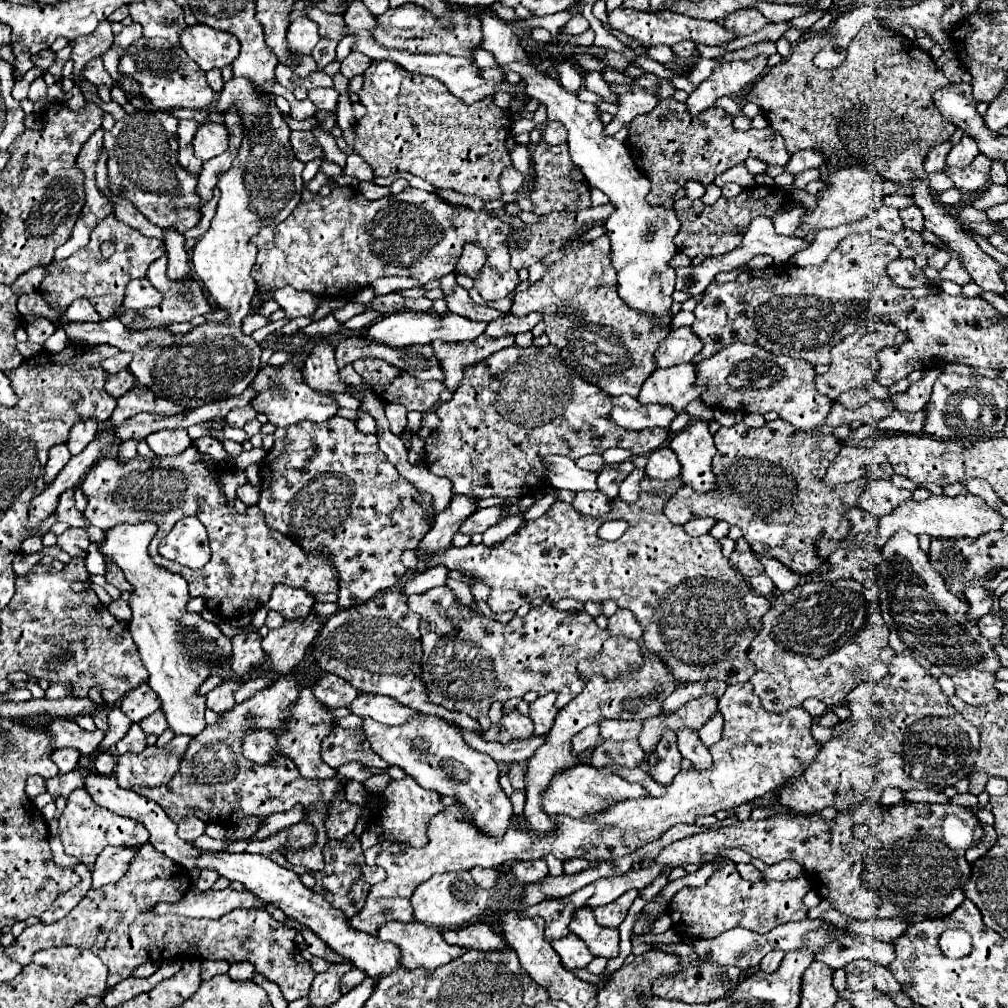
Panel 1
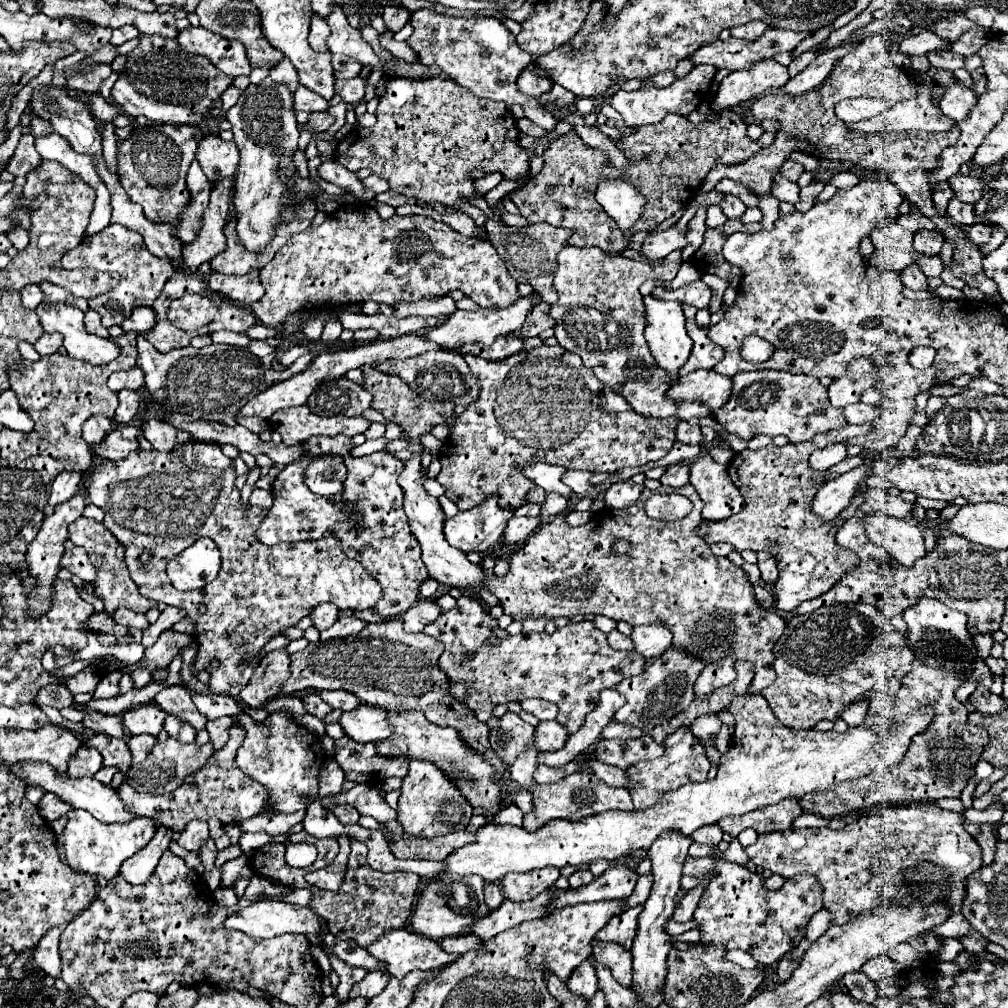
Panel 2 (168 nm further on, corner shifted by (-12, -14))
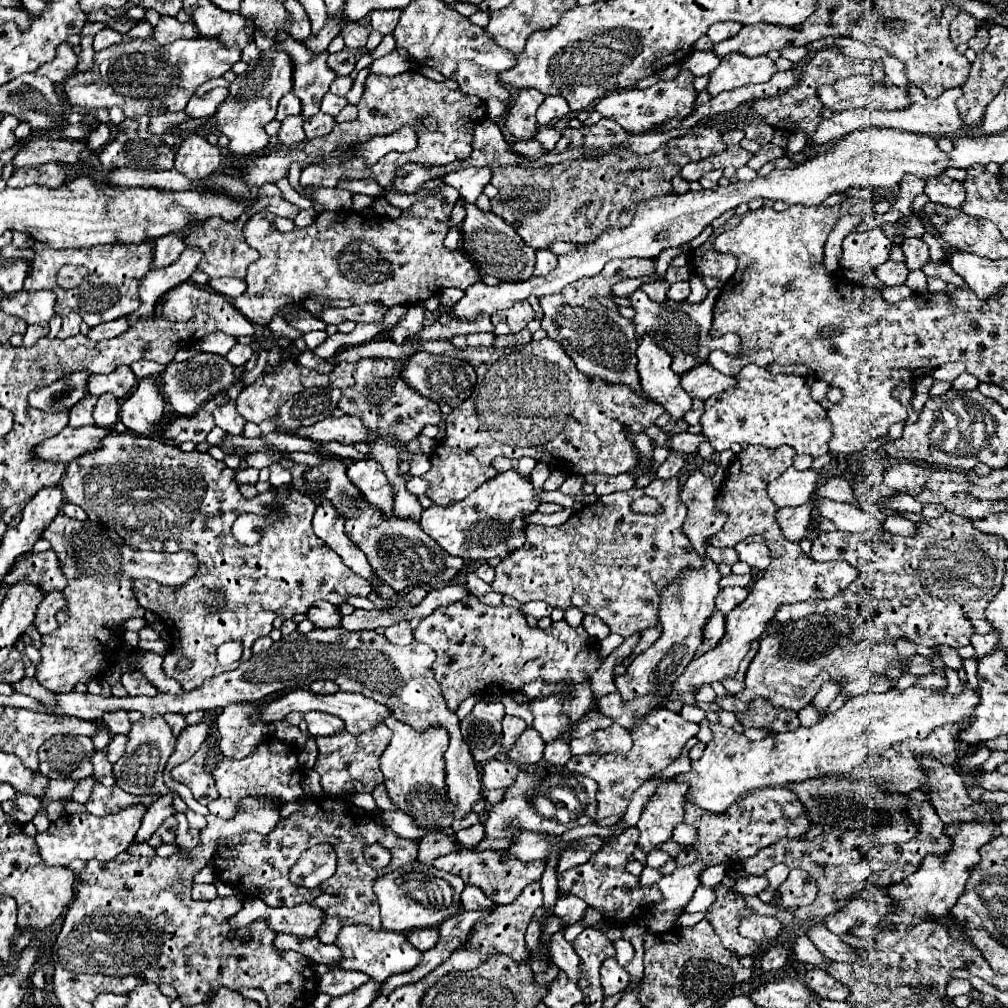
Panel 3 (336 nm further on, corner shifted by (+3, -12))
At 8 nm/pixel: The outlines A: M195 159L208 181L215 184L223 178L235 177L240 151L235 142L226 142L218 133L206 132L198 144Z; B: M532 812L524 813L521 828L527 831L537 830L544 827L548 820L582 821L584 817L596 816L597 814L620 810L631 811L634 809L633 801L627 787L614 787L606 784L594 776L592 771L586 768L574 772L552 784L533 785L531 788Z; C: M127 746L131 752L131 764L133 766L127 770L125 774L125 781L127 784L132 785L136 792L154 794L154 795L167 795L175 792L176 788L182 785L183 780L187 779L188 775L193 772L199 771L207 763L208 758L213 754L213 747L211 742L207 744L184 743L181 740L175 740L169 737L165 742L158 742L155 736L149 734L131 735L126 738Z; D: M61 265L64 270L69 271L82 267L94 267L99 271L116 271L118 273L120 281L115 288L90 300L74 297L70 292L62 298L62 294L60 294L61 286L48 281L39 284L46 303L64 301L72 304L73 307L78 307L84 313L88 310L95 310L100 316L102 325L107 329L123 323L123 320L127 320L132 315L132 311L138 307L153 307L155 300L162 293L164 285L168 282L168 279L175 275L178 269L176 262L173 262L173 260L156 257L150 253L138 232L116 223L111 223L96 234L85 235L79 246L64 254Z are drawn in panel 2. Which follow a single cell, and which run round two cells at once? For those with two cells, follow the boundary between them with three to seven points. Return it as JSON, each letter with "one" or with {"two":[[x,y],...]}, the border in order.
{"A":"one","B":"one","C":{"two":[[156,740],[147,756],[142,761],[133,765]]},"D":"one"}

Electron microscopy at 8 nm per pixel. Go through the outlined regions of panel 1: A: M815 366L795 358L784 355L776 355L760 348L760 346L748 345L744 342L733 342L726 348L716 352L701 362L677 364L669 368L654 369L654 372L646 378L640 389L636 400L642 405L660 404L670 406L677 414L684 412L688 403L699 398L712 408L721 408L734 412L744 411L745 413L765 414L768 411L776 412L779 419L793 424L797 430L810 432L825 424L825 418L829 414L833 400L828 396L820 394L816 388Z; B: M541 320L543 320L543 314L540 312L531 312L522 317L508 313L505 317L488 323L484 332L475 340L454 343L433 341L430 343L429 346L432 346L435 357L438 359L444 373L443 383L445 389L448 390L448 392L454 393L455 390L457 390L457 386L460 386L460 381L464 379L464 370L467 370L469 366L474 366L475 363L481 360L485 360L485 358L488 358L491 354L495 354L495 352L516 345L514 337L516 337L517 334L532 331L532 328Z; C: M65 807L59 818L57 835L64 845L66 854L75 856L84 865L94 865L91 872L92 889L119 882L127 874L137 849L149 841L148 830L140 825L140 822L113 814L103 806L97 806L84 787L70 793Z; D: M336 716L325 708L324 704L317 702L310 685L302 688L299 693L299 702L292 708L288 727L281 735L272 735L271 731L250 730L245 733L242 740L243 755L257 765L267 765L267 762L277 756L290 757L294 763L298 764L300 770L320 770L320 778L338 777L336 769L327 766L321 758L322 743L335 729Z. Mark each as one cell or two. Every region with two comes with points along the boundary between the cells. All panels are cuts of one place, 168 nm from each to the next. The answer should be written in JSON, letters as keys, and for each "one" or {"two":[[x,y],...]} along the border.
{"A":{"two":[[695,365],[695,382],[704,388],[699,397]]},"B":{"two":[[483,333],[492,337],[508,334],[514,336]]},"C":{"two":[[136,849],[133,846],[108,844],[95,857],[94,864]]},"D":"one"}

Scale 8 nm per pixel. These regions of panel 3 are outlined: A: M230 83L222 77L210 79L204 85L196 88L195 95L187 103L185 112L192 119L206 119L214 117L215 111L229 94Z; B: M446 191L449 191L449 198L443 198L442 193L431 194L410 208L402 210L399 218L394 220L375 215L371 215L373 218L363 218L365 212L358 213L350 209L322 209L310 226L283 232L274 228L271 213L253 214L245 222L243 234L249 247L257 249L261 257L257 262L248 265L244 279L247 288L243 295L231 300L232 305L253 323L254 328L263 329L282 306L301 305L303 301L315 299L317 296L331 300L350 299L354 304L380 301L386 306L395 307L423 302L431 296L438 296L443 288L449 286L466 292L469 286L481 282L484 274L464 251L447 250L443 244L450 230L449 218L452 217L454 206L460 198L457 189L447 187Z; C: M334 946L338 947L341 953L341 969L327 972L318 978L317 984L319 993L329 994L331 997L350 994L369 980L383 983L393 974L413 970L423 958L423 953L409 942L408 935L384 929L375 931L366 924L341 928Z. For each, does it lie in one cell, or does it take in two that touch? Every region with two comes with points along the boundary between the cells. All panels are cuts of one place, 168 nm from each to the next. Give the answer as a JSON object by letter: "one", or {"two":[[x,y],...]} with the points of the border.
{"A":{"two":[[227,88],[217,86],[202,95],[195,95]]},"B":"one","C":{"two":[[341,969],[364,971],[372,979]]}}

